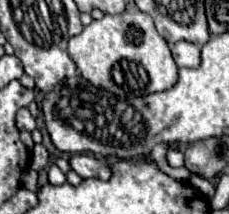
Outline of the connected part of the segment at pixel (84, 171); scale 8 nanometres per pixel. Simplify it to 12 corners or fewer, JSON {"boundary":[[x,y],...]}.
{"boundary":[[72,155],[68,163],[82,179],[106,179],[110,167],[92,155]]}

